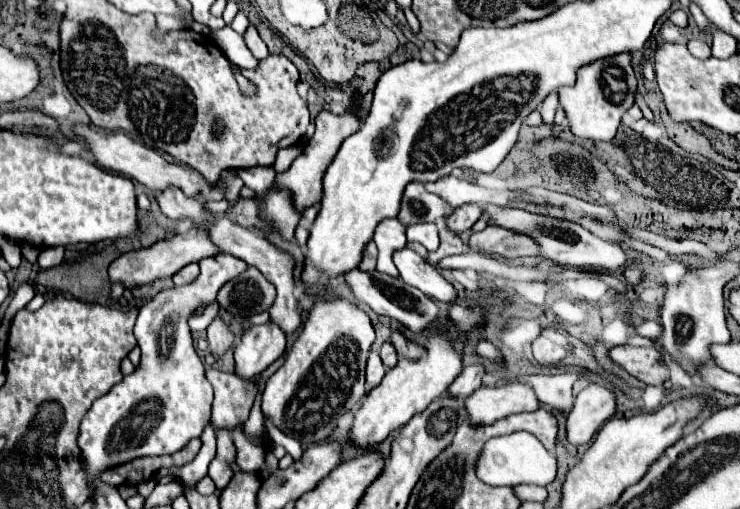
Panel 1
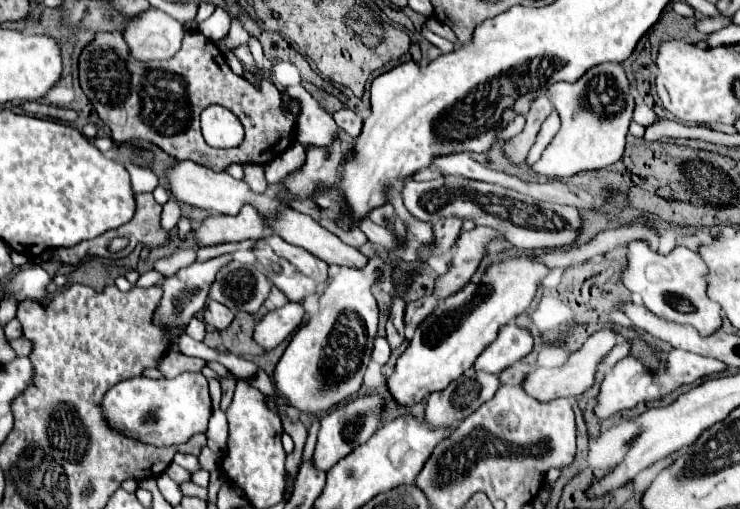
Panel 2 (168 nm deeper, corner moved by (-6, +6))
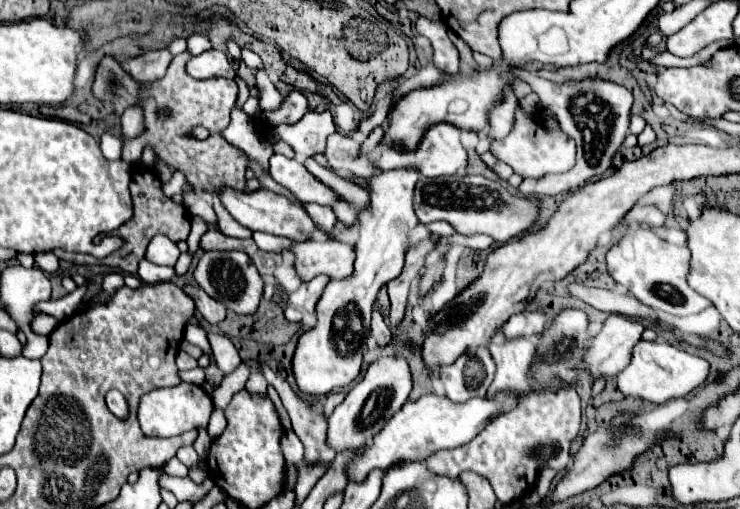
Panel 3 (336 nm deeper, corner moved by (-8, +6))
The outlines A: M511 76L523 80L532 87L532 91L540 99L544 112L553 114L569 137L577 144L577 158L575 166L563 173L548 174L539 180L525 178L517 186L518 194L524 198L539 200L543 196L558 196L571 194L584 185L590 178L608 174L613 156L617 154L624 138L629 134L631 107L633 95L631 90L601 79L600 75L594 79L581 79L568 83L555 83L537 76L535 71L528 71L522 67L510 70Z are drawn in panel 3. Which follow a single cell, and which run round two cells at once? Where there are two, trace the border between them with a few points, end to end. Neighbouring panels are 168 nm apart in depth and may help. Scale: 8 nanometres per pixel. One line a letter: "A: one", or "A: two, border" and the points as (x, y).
A: one

